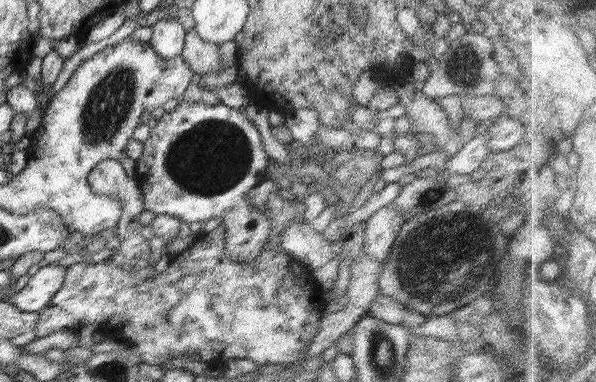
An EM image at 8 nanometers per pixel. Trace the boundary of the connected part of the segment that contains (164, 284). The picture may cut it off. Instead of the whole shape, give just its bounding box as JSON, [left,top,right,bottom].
[36,158,323,366]

